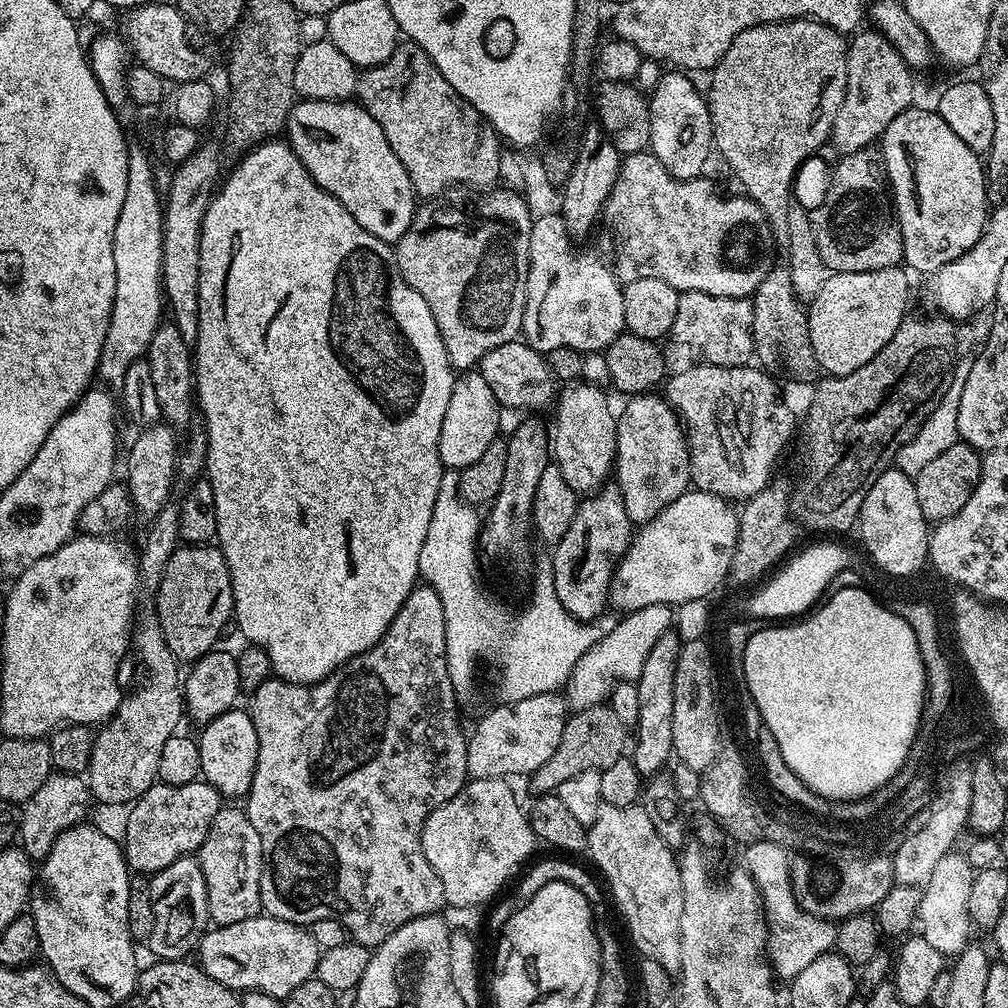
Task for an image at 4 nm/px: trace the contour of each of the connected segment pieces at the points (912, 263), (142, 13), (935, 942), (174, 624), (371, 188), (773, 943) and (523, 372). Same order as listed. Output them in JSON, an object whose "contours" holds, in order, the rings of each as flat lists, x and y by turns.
{"contours":[[[913,106,898,114,882,137,890,195,902,230,903,263,913,273,923,274,942,270,966,254,978,242,990,215,981,157,942,122,939,112,928,108]],[[146,2,142,6,131,9,124,20,122,35,128,42,131,55,136,56,138,64,148,67,161,76,165,82,174,80,177,85,187,80,199,80,208,68,208,60,202,53,196,52,194,45,188,41,189,21,175,3,152,4]],[[954,850,949,852,935,866,934,873,931,874,923,888,924,894,922,899,920,899,917,912,919,927,922,926,920,934,926,938,926,942,929,942,930,946,934,946,936,950,948,958,959,955,962,949,968,947,972,938,970,934,974,931,972,915,970,914,970,895,976,870,970,866,967,855,958,853]],[[215,543,190,544,177,547,166,562,160,589,154,594,154,615,166,638,166,646,177,661,195,662,213,651,224,628,233,617,233,586,225,556]],[[301,99,293,104,288,115,286,142,302,166,306,166,310,178,338,198,362,230,393,246,410,230,418,197,406,174,406,166,390,150,382,126,358,102]],[[764,840,747,845,743,849,743,852,743,867,745,871,751,874,752,881,760,892,761,907,764,909,765,920,768,922,769,961,775,975,779,979,785,978,785,980,791,980,802,973,803,970,806,970,806,967,810,966,815,958,831,951,835,947,837,925,833,921,818,919,798,906,797,899,794,898,793,894,792,858,786,848,780,846,778,843]],[[517,338,490,350,490,354,480,359,478,371,486,378,490,390,494,390,494,398,501,409,521,408,524,414,536,414,539,408,551,409,558,396,556,380,544,360,547,359,542,353]]]}

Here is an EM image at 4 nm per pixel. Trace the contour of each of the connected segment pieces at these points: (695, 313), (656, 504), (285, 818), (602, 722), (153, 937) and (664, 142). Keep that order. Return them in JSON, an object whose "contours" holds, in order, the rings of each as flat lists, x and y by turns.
{"contours":[[[682,292,678,298,678,314,674,314,674,326,670,336,678,343,693,348,703,363,738,368,747,365,753,359,753,323,754,310,751,299]],[[660,394,631,397,624,413,621,411,616,417,614,480,634,526,643,526,658,518,692,484,686,429,676,409,663,395,656,395]],[[417,586,406,598,396,621,389,626,386,634,370,650,347,660,341,668,331,672,316,684,291,684,289,680,269,678,263,680,252,693,250,715,254,730,258,734,258,758,254,766,254,778,246,797,246,811,250,826,258,830,262,838,264,869,260,879,260,907,274,919,311,926,324,918,334,918,346,926,349,937,355,942,375,948,398,930,399,926,416,917,439,913,447,905,443,883,430,866,421,846,421,830,426,818,438,810,450,798,454,798,468,783,468,736,466,728,460,725,460,712,456,709,458,693,448,669,448,647,446,646,446,614,442,598,432,588]],[[607,703,573,711,564,724,562,742,558,742,558,750,554,750,554,754,550,754,550,758,546,758,546,762,542,762,542,766,530,777,533,793,555,793,556,788,562,786,562,782,567,782,578,774,602,773,606,766,614,766,614,762,625,759,624,735,624,724]],[[195,855,170,862,166,870,155,873,148,885,154,906,154,930,146,942,156,960,188,960,199,949,200,940,210,924,208,891,202,866]],[[668,70,659,80,648,96,650,110,650,150,666,166,666,170,679,180,693,180,696,176,705,175,704,167,708,164,708,155,713,155,714,141,712,138,712,115,708,109,705,93,696,89,691,75,680,70]]]}

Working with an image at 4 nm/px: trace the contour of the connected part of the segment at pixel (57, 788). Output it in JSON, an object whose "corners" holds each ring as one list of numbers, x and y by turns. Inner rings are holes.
{"corners":[[56,772,34,790,31,798,22,805,18,816,18,844,34,862,39,862,50,854,56,839,66,830,81,823,89,815,94,801,88,789,88,781,83,775,71,772]]}

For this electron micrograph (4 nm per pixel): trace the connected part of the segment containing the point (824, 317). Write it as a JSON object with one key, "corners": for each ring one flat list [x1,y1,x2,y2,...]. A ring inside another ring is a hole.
{"corners":[[903,267,866,272,833,272,818,298,807,305,810,345,828,376,854,374,894,338,906,319,908,276],[905,311,905,312,904,312]]}

